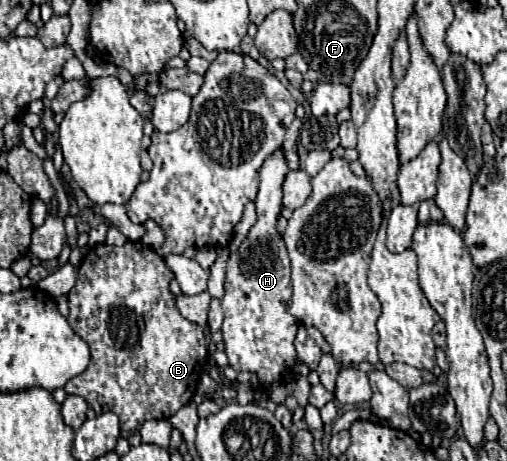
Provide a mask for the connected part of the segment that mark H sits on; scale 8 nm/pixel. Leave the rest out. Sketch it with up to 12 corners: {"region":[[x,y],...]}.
{"region":[[285,149],[263,163],[257,223],[227,261],[229,365],[265,389],[295,363],[289,257],[275,223]]}

